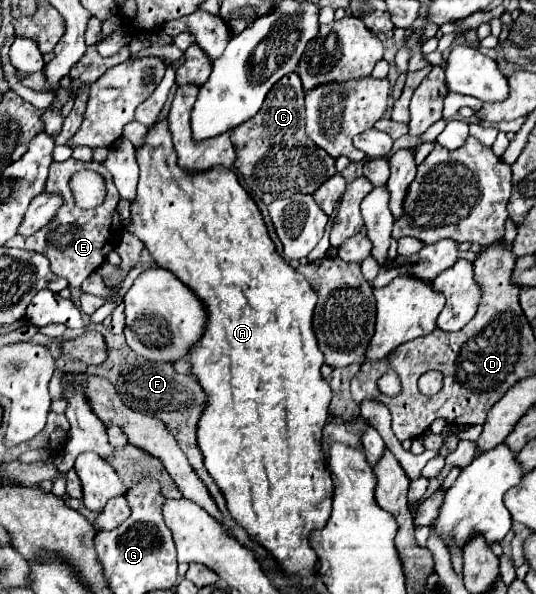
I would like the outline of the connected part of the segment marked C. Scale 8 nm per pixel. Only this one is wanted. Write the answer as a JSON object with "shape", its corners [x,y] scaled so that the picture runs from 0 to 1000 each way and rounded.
{"shape":[[[552,121],[522,131],[500,155],[481,192],[433,219],[433,242],[440,249],[437,279],[493,343],[552,323],[586,327],[590,316],[627,293],[623,266],[597,253],[567,222],[567,148]]]}

